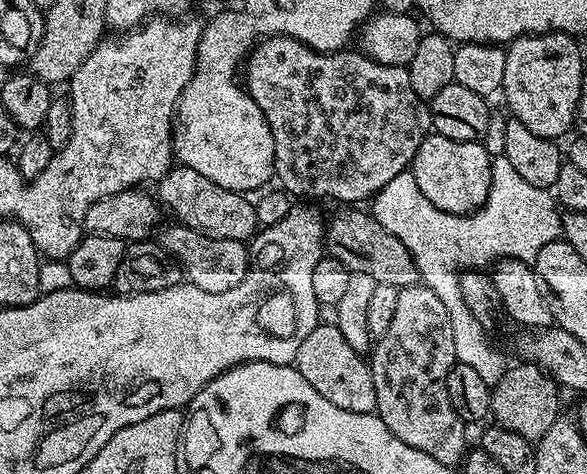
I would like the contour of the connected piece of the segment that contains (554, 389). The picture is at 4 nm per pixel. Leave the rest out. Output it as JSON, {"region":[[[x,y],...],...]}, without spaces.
{"region":[[[524,362],[520,366],[509,365],[504,375],[491,387],[492,400],[490,403],[490,418],[493,423],[510,432],[518,432],[527,442],[539,442],[550,424],[554,424],[561,417],[560,394],[561,387],[547,372],[535,366],[533,362]]]}

